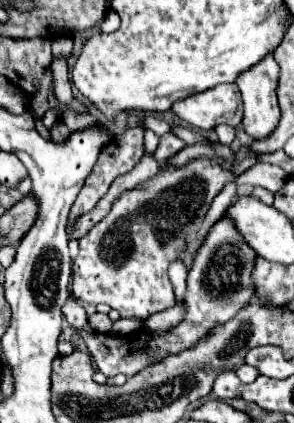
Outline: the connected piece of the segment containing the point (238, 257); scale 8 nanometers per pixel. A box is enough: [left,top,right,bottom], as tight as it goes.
[82,212,258,378]

